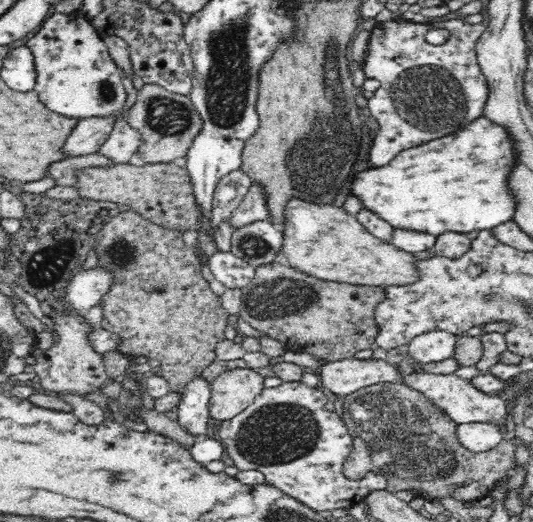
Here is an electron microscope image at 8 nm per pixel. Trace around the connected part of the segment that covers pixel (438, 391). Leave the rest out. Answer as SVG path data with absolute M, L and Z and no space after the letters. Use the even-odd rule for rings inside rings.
M406 350L406 355L400 356L396 360L400 366L400 374L402 379L406 380L406 385L410 386L416 391L424 393L429 400L432 400L440 409L442 409L448 416L452 418L457 424L474 424L474 423L489 423L490 425L497 425L499 432L506 433L506 421L509 415L506 413L506 403L494 394L487 394L474 389L469 385L468 379L461 379L454 374L428 374L421 372L414 372L421 363L412 359Z

